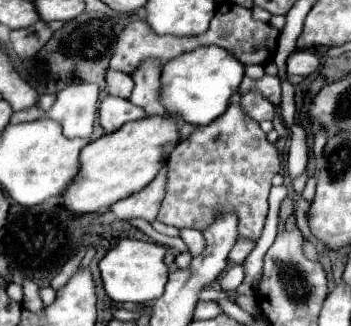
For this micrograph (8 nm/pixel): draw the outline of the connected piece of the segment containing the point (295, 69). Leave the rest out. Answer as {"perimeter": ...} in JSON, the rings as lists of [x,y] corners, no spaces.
{"perimeter":[[[294,51],[288,57],[288,75],[310,75],[318,69],[320,65],[320,57],[312,51]]]}

